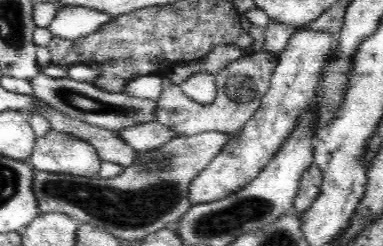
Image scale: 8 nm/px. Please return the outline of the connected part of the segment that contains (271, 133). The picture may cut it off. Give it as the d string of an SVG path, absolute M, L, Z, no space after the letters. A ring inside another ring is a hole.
M304 28L290 36L286 48L280 53L271 76L270 88L262 98L258 110L239 131L232 134L232 140L208 163L208 168L204 168L192 180L189 199L193 205L220 200L240 191L264 170L264 166L274 158L276 152L280 152L280 146L288 140L297 120L314 102L322 70L335 45L335 36L331 32Z

